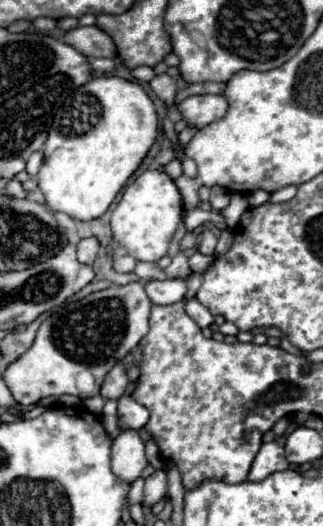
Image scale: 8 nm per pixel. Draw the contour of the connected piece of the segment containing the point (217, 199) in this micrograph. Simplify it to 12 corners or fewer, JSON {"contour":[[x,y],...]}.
{"contour":[[222,186],[212,188],[210,204],[224,210],[230,202],[230,192]]}

